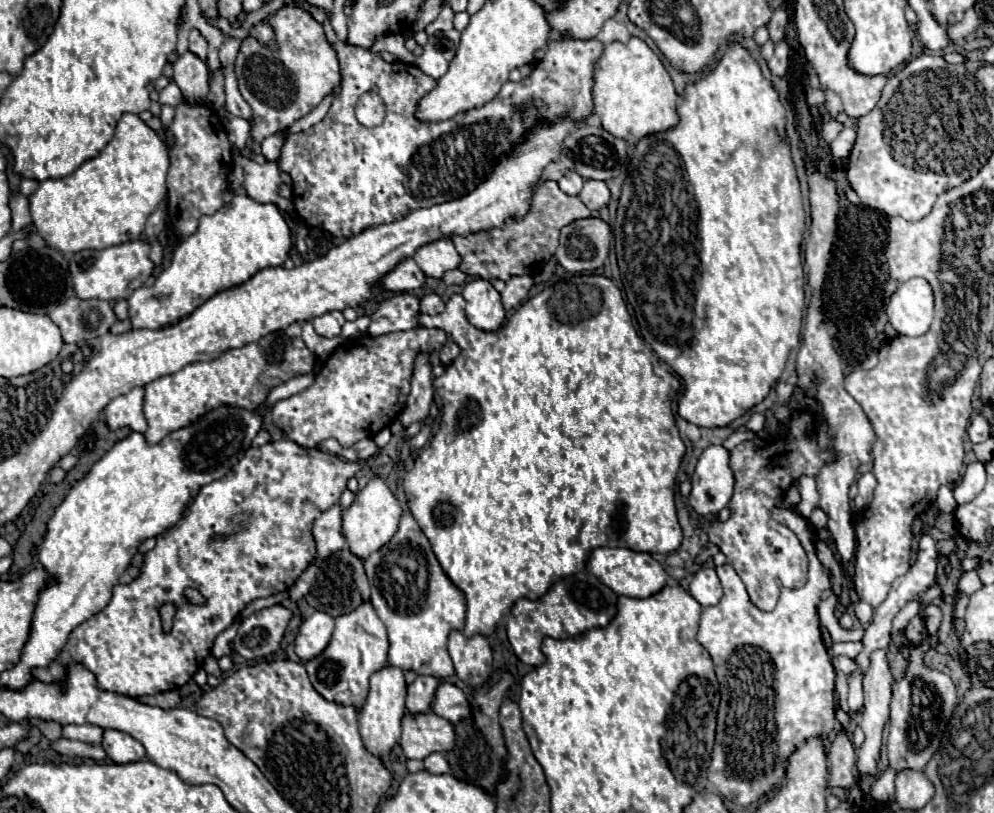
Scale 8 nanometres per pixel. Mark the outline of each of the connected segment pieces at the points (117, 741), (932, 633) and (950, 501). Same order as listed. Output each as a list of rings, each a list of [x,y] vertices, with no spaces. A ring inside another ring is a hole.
[[[105,730],[101,746],[107,752],[107,756],[117,764],[137,762],[137,760],[145,758],[143,744],[139,744],[135,738],[131,738],[125,732],[119,732],[119,730]]]
[[[927,606],[925,608],[925,628],[927,628],[927,634],[929,634],[929,644],[931,648],[937,646],[937,638],[939,638],[939,626],[941,626],[941,610],[939,606]]]
[[[947,486],[939,488],[939,496],[937,496],[937,506],[941,512],[955,512],[957,502],[953,498],[953,492]]]

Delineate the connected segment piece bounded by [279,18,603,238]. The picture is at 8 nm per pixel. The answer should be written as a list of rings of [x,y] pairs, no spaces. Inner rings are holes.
[[[329,18],[323,28],[339,56],[341,94],[333,100],[329,112],[319,124],[287,138],[279,156],[279,168],[293,178],[293,204],[299,216],[309,226],[321,226],[335,238],[351,238],[365,228],[401,220],[417,208],[431,208],[435,204],[457,200],[475,190],[491,174],[497,158],[507,156],[515,146],[525,142],[525,134],[535,126],[553,124],[563,118],[583,124],[593,116],[593,68],[603,52],[603,42],[595,38],[577,40],[567,34],[553,36],[547,44],[545,58],[535,64],[531,76],[519,82],[505,82],[499,94],[485,106],[461,112],[445,122],[421,122],[415,116],[417,104],[437,86],[433,78],[423,74],[415,64],[403,64],[399,60],[389,64],[379,54],[341,42],[335,36]],[[371,90],[377,90],[377,96],[385,104],[385,118],[375,128],[367,128],[355,118],[355,106],[361,94]]]

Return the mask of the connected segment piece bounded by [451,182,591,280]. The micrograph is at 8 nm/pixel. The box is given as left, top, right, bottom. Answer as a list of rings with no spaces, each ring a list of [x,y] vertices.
[[[543,182],[533,192],[529,210],[525,216],[507,218],[503,228],[491,228],[491,230],[473,232],[467,236],[451,238],[461,256],[459,270],[469,276],[477,276],[485,280],[493,280],[493,278],[509,280],[511,276],[521,276],[521,274],[535,276],[543,270],[543,266],[555,254],[559,244],[559,230],[573,220],[589,218],[589,216],[591,212],[579,200],[579,196],[565,194],[557,186],[557,182]]]

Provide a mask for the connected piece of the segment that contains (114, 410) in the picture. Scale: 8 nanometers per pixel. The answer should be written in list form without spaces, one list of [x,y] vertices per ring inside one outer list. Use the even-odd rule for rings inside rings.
[[[133,388],[131,392],[117,396],[109,402],[109,406],[103,412],[111,430],[123,426],[129,426],[131,430],[141,434],[147,430],[147,420],[143,416],[143,394],[143,388]]]

